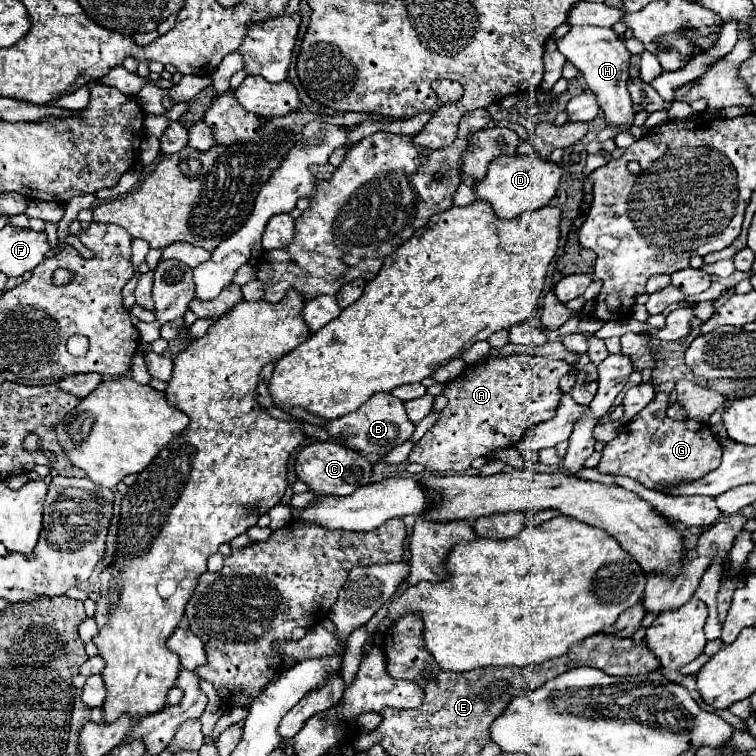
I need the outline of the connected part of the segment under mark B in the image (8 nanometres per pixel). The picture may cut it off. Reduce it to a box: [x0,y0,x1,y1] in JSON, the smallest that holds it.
[326,393,414,461]

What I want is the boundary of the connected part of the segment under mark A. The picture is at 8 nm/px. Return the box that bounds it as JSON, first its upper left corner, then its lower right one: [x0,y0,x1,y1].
[408,355,570,473]

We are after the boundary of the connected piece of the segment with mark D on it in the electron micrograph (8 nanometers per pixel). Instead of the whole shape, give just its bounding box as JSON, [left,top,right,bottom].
[474,155,562,219]

